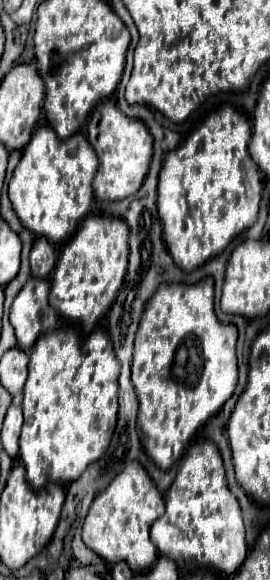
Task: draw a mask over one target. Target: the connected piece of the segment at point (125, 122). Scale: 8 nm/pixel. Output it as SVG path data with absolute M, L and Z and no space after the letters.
M105 100L95 106L87 122L87 138L97 152L99 170L95 174L93 190L99 200L123 200L135 194L149 170L153 156L153 136L143 120L125 116L113 100Z

